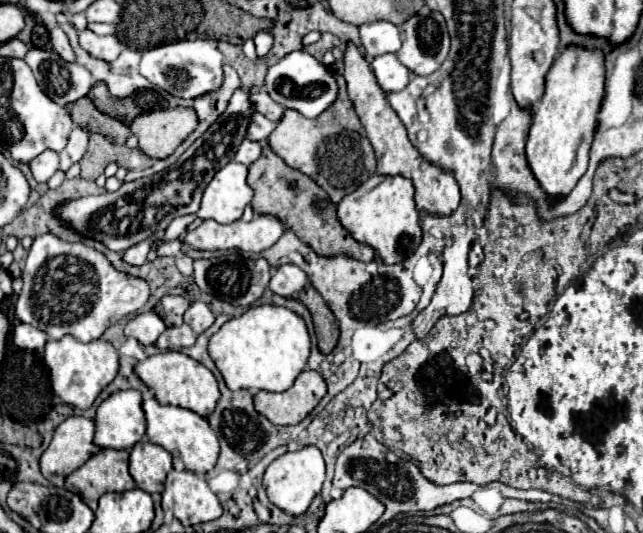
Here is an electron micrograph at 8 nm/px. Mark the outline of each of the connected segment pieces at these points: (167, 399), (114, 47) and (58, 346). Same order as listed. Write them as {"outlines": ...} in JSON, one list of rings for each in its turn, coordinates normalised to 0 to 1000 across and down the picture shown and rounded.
{"outlines":[[[[264,657],[264,660],[240,664],[240,668],[215,679],[208,698],[221,709],[221,717],[230,728],[240,732],[243,750],[249,758],[280,762],[280,765],[311,777],[314,784],[323,784],[330,777],[330,765],[336,765],[336,758],[342,750],[342,732],[339,732],[333,702],[317,683],[311,683],[308,675],[302,675],[299,668],[292,668],[286,660]]],[[[140,56],[124,60],[124,86],[137,94],[143,105],[159,109],[165,116],[174,116],[190,98],[190,79],[180,68],[152,68]]],[[[100,630],[96,638],[78,638],[72,645],[68,679],[78,694],[78,717],[81,717],[84,739],[96,754],[118,762],[124,769],[137,769],[146,758],[149,743],[180,709],[187,690],[184,660],[171,642],[146,638],[131,645],[112,630]]]]}

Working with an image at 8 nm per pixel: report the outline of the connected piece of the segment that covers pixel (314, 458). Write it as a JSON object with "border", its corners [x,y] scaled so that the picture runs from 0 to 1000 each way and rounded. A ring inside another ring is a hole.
{"border":[[[473,837],[460,848],[445,848],[432,856],[411,886],[411,916],[426,949],[442,957],[445,964],[467,968],[479,957],[488,931],[501,919],[504,904],[504,859],[491,837]]]}

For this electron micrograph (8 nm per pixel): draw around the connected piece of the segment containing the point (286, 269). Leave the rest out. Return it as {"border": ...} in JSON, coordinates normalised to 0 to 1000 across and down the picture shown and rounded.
{"border":[[[442,495],[426,510],[426,518],[420,525],[420,544],[435,555],[457,555],[476,537],[476,529],[479,529],[479,522],[476,522],[473,507],[467,507],[457,495]]]}

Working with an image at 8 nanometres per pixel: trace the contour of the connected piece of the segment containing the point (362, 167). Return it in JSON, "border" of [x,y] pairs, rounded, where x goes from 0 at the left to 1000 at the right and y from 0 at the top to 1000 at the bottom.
{"border":[[[526,146],[529,180],[501,218],[482,225],[460,206],[442,206],[442,218],[417,255],[420,278],[451,311],[482,330],[498,353],[507,356],[513,375],[526,383],[538,364],[551,360],[585,323],[585,296],[566,236],[551,206],[538,173],[538,154]]]}

